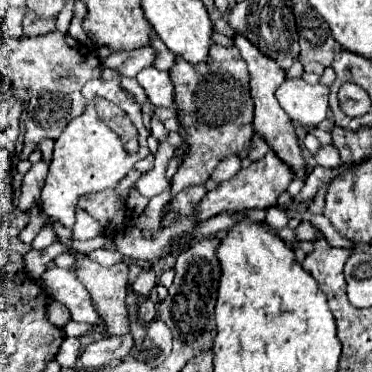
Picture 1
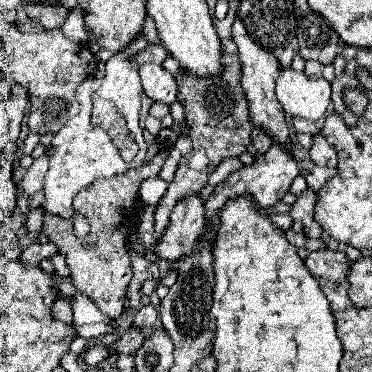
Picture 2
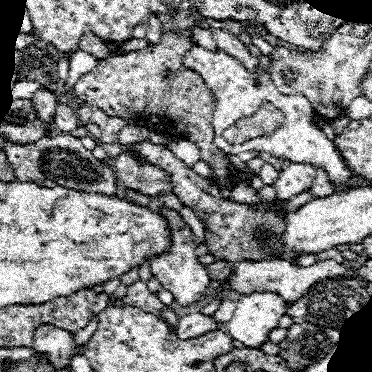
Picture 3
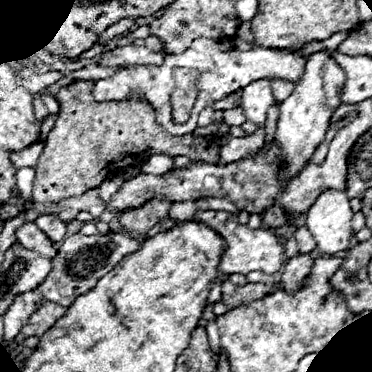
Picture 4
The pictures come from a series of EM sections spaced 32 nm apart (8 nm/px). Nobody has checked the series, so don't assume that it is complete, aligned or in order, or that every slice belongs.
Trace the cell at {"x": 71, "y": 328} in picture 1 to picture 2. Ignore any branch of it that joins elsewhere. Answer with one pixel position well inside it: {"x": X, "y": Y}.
{"x": 92, "y": 331}

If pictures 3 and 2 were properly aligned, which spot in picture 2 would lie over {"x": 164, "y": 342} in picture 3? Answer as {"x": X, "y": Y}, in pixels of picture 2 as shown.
{"x": 343, "y": 176}

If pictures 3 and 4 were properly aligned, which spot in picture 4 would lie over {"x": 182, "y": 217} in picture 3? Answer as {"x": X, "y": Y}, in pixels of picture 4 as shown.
{"x": 206, "y": 210}

